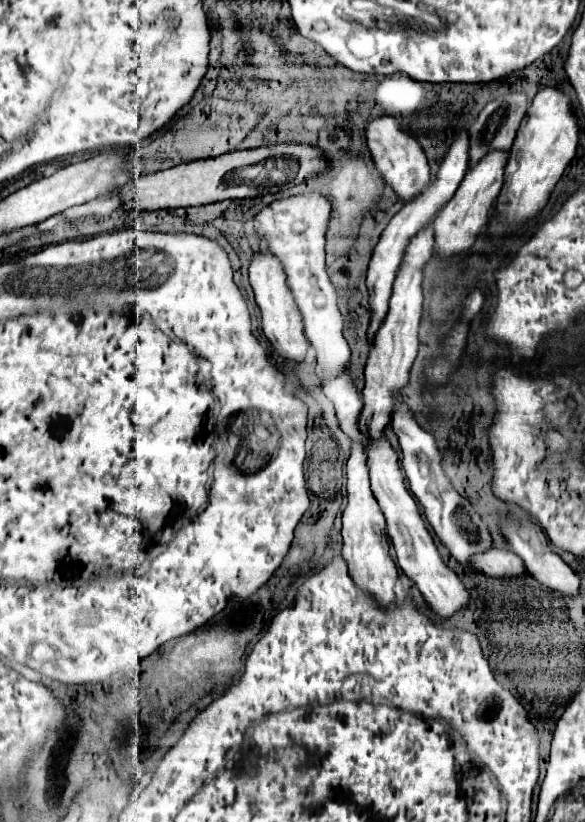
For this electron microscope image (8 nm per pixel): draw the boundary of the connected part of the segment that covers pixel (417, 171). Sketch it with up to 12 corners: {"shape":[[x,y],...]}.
{"shape":[[396,118],[366,124],[382,180],[408,204],[430,184],[424,150]]}

